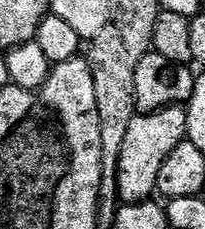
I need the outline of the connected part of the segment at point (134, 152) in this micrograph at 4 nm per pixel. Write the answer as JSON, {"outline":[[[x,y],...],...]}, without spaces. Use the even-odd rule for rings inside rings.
{"outline":[[[176,106],[162,108],[160,112],[136,114],[133,122],[129,122],[129,131],[125,134],[125,142],[121,145],[119,155],[119,200],[123,204],[142,204],[144,200],[152,199],[157,192],[157,174],[161,174],[161,165],[165,158],[169,158],[169,154],[173,154],[173,146],[181,146],[181,142],[186,139],[186,107]]]}

